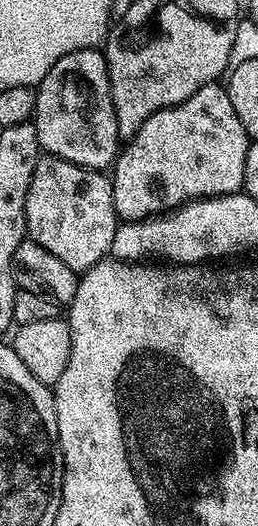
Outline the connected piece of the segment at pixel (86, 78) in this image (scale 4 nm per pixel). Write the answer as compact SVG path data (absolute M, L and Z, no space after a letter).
M102 48L73 51L57 59L45 79L39 81L35 95L33 124L44 154L72 161L86 169L103 171L114 166L121 152L121 138L109 87L107 55Z

